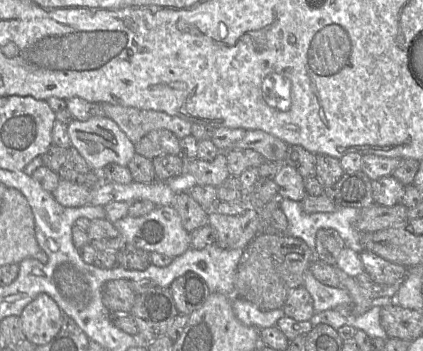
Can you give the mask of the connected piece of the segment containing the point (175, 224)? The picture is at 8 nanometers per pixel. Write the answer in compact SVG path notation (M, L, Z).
M173 206L156 207L145 216L126 216L113 224L127 244L139 247L149 253L156 252L176 258L191 247L190 233L183 227L181 218Z

